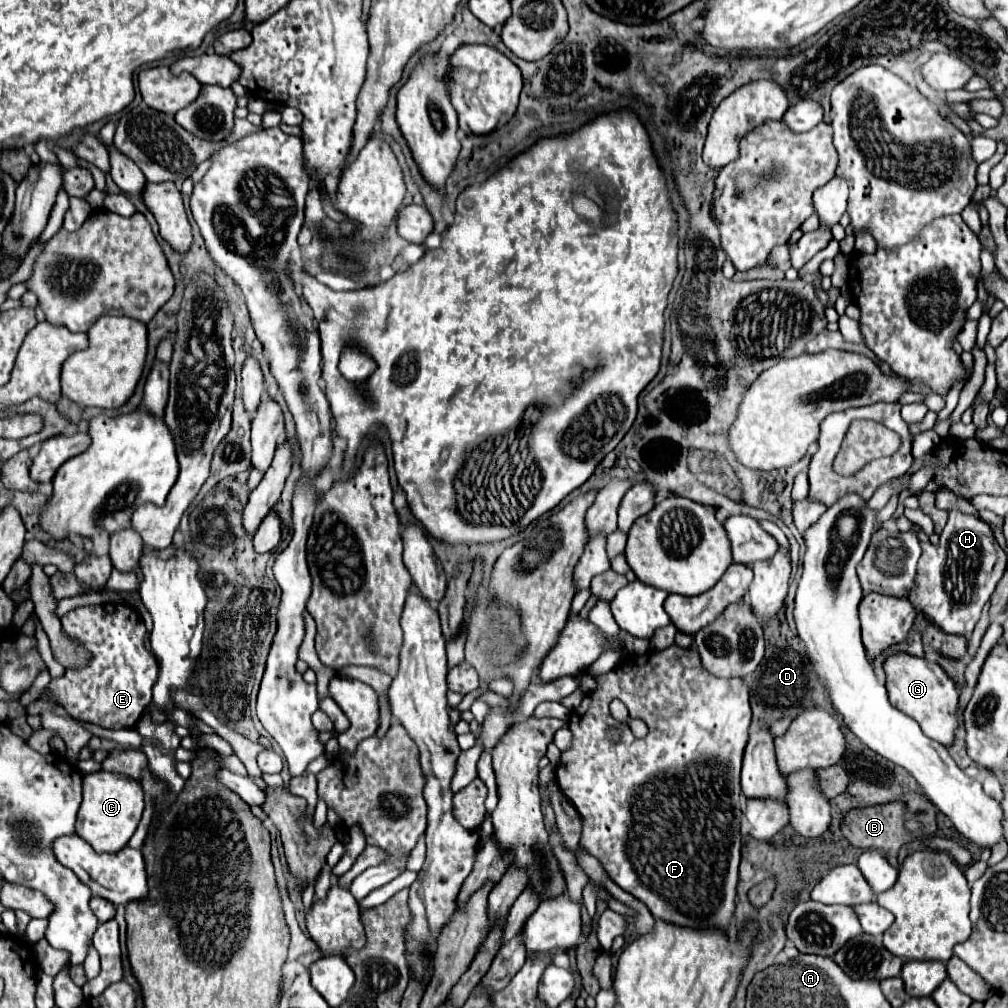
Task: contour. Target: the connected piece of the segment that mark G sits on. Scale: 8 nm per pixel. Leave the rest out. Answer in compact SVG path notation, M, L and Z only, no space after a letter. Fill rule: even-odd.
M892 653L884 661L886 673L886 689L894 707L902 713L908 713L918 721L922 733L942 745L950 745L954 741L954 729L958 727L958 689L956 683L948 677L944 669L934 659L914 657L910 653Z

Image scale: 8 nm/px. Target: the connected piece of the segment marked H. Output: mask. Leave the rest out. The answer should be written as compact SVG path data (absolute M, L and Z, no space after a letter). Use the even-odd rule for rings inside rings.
M948 511L948 523L940 533L938 545L922 541L922 557L918 561L918 571L914 587L908 595L916 611L926 619L926 623L936 625L950 635L972 633L982 607L996 589L1006 569L1006 553L994 539L992 529L976 515L966 515L960 511Z

